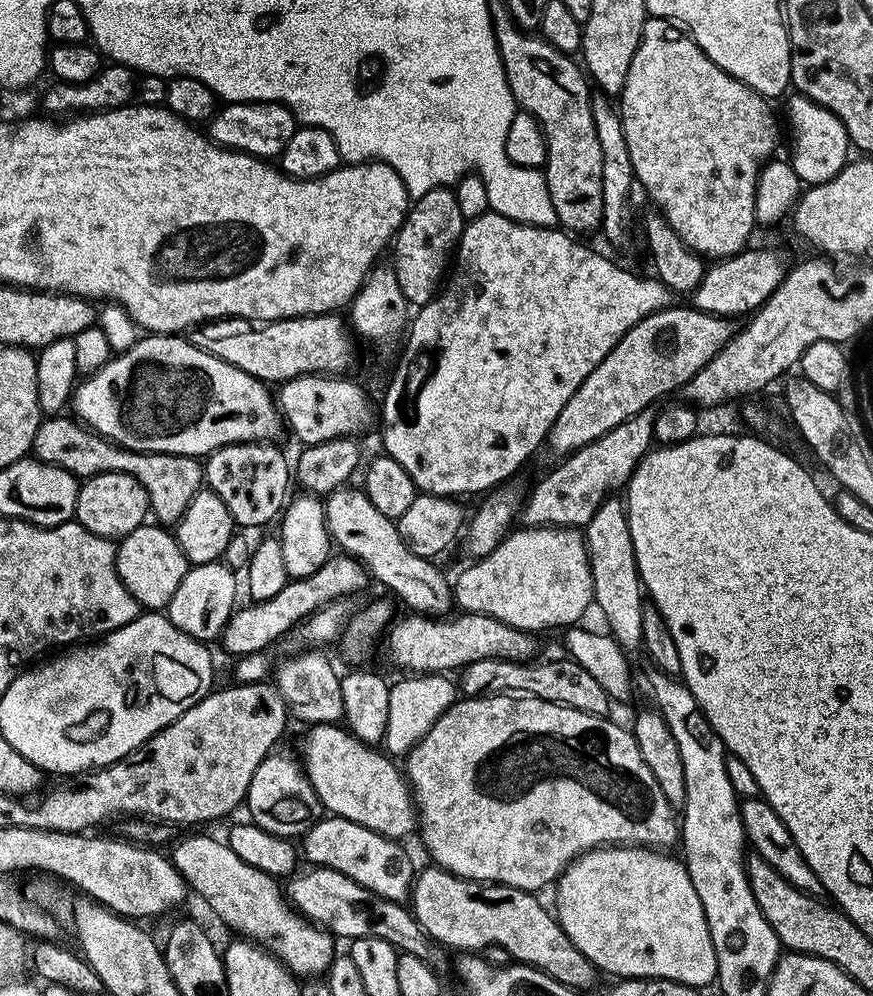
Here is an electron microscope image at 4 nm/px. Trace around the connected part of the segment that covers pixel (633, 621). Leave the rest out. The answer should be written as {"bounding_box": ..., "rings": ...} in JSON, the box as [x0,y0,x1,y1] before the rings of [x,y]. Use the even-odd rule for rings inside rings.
{"bounding_box":[584,496,644,652],"rings":[[[616,496],[605,497],[603,503],[597,508],[594,518],[584,528],[584,539],[588,553],[589,566],[593,580],[594,604],[600,608],[606,622],[607,631],[618,642],[620,648],[626,652],[641,647],[642,636],[642,614],[644,605],[644,591],[640,583],[640,576],[637,574],[636,559],[633,554],[633,540],[630,538],[628,517],[625,505]]]}

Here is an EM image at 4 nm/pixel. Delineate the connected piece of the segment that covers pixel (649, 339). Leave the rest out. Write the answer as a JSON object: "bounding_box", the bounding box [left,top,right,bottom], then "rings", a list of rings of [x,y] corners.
{"bounding_box":[546,306,734,458],"rings":[[[665,306],[659,312],[652,312],[646,318],[638,321],[624,337],[615,344],[598,362],[598,366],[593,370],[590,377],[590,388],[592,384],[592,416],[584,412],[584,395],[583,391],[578,391],[571,396],[562,406],[558,418],[552,423],[551,430],[546,437],[547,447],[552,447],[557,452],[557,457],[563,458],[573,452],[584,448],[592,440],[602,438],[605,433],[603,427],[600,428],[600,419],[612,420],[613,425],[624,423],[631,416],[639,416],[645,411],[647,404],[652,404],[655,400],[663,401],[667,392],[672,392],[675,388],[683,389],[692,381],[693,378],[708,365],[716,353],[720,351],[721,346],[731,336],[734,335],[734,328],[731,328],[729,321],[723,316],[711,316],[705,312],[699,312],[695,306],[688,308],[671,308]]]}

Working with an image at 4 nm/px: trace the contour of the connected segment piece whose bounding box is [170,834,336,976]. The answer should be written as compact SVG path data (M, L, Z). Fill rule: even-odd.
M194 834L182 839L172 852L170 851L170 859L191 891L193 893L195 891L206 902L224 925L245 939L256 942L272 941L273 944L270 946L276 958L283 961L293 975L320 976L328 970L336 955L336 949L334 949L336 942L332 934L298 914L287 902L281 887L277 886L279 884L277 879L243 862L242 858L228 846L227 841L204 834Z

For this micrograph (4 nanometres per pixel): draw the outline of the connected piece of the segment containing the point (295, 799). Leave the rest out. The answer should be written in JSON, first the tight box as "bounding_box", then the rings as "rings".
{"bounding_box":[246,756,322,838],"rings":[[[269,756],[261,762],[258,770],[254,770],[254,778],[250,778],[250,790],[246,797],[246,809],[250,815],[251,823],[275,836],[285,838],[300,838],[311,829],[322,816],[322,805],[314,786],[308,781],[308,774],[304,771],[299,759],[291,760],[288,756]]]}

